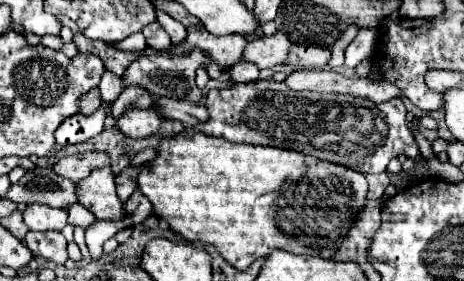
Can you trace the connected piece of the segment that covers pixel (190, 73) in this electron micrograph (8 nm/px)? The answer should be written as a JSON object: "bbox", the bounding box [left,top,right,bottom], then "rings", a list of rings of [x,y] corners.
{"bbox":[124,47,202,103],"rings":[[[198,47],[190,49],[188,55],[176,55],[170,57],[166,53],[162,55],[138,55],[130,65],[128,71],[124,73],[124,83],[126,85],[138,85],[148,89],[152,95],[158,97],[170,97],[170,99],[188,99],[198,103],[202,99],[202,91],[196,87],[194,77],[198,69]]]}

